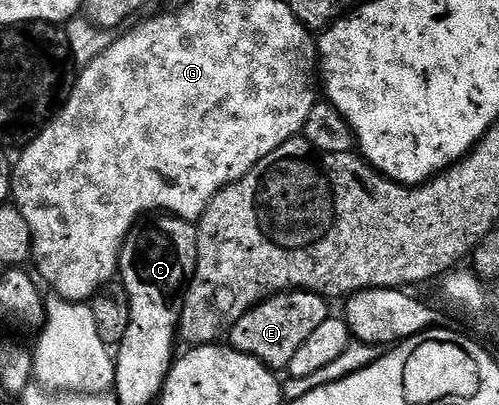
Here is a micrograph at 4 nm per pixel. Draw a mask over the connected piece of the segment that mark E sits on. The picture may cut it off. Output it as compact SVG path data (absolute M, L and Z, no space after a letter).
M297 291L292 295L279 295L268 299L262 305L250 309L237 324L232 327L229 334L230 348L238 353L257 359L272 371L290 370L293 355L301 351L301 345L325 323L329 316L328 298L320 297L317 293Z

